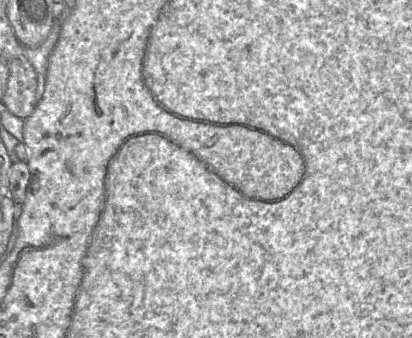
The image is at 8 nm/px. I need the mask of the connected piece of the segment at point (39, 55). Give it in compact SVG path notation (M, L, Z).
M56 18L49 35L40 46L37 48L23 46L24 55L37 73L38 85L36 90L36 104L41 100L45 90L48 60L59 39L60 30L61 25Z

